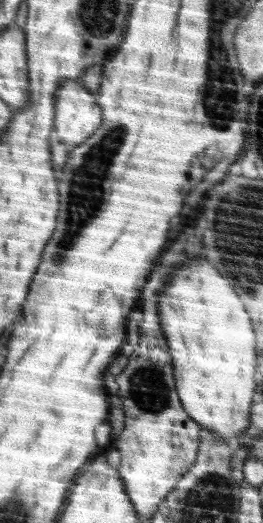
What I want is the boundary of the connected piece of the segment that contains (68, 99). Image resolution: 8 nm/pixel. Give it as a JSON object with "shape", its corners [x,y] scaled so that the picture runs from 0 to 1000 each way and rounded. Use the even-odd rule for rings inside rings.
{"shape":[[[240,153],[217,178],[205,247],[232,273],[300,277],[338,268],[388,241],[388,203],[285,153]]]}

